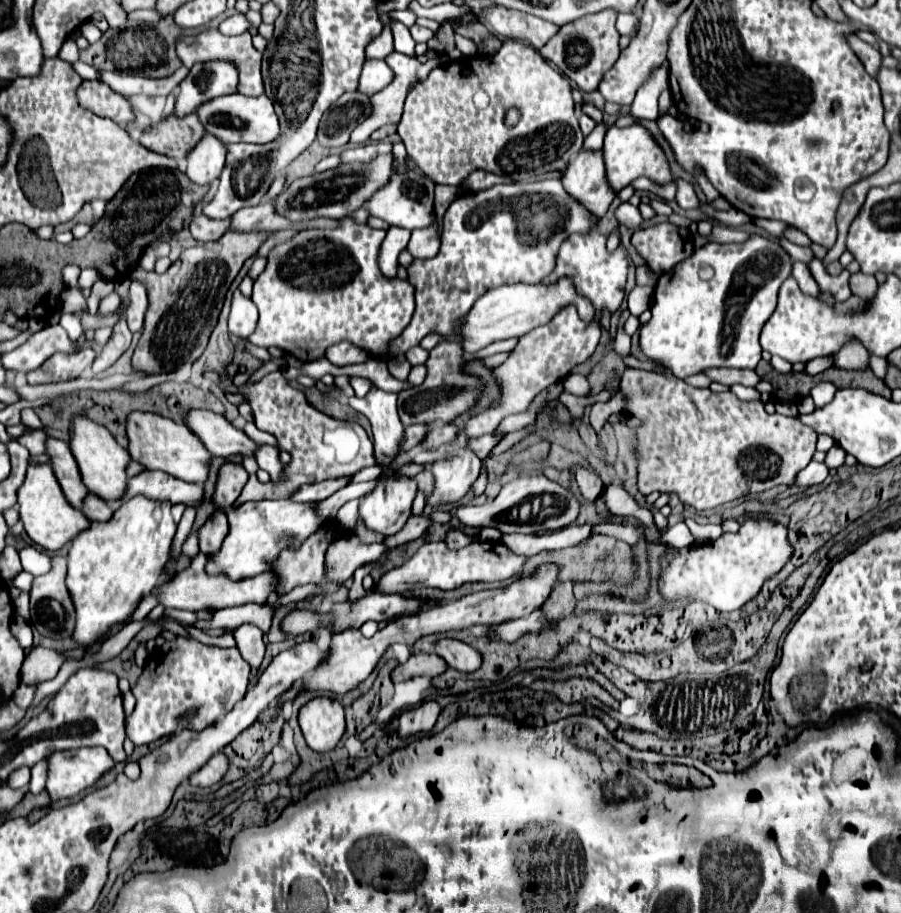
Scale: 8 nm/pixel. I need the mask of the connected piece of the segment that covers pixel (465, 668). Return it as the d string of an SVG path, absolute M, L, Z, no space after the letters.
M441 639L437 645L437 655L441 655L449 667L461 673L473 673L481 667L483 657L471 645L455 641L455 639Z

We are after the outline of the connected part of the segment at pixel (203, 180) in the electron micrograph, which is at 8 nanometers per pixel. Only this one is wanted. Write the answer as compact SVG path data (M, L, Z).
M203 137L197 147L187 155L185 175L195 185L211 185L221 177L221 169L225 165L225 145L213 137Z

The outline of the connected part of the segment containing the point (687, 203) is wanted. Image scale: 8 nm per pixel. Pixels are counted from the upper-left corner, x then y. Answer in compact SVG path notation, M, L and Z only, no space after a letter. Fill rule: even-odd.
M677 179L677 199L681 209L695 209L699 205L699 199L695 195L695 187L689 181Z

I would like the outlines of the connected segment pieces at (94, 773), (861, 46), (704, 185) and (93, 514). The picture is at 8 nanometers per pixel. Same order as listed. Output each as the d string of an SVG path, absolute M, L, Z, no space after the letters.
M101 747L57 751L49 757L47 793L53 801L71 799L93 787L113 767L113 757L109 757L107 749Z
M857 35L849 37L849 45L851 45L851 49L855 51L855 55L861 59L861 63L865 65L865 71L867 71L871 77L875 77L877 71L879 71L879 65L881 65L881 55L879 55L879 51L877 51L873 45L861 41Z
M699 175L699 187L703 189L703 193L707 195L707 203L713 203L713 201L717 201L721 195L719 195L719 191L703 177L703 175Z
M91 493L85 499L85 517L89 521L101 521L101 523L105 523L105 521L109 521L113 517L113 509L105 501L101 501L99 497L95 497Z

